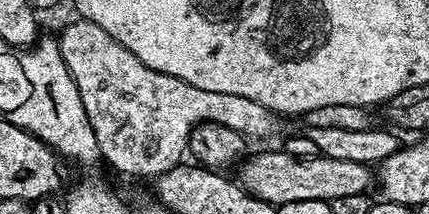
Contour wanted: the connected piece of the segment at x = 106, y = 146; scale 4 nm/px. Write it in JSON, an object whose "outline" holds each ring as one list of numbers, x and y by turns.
{"outline":[[86,20,78,21,58,31,61,60,65,60,65,68,69,68,69,76,73,76,77,92,81,92,81,104,85,104,85,116,89,116,89,124,97,136,102,161,107,161,113,169,148,180,169,172,169,168,184,161,188,153,189,136,204,122,225,124,225,128,233,128,233,132,242,134,248,140,267,138,286,128,288,119,284,115,274,114,265,108,265,104,257,104,257,100,249,100,245,96,232,96,229,92,205,92,205,88,193,88,193,84,177,80,177,76,157,72,137,60,137,56,113,40,105,28]]}

